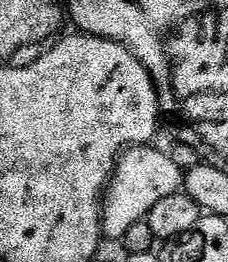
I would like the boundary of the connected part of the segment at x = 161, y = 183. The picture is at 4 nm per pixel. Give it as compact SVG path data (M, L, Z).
M130 146L119 155L110 183L102 198L102 230L107 241L121 242L128 229L136 226L156 206L156 202L176 194L183 187L184 170L155 146Z

